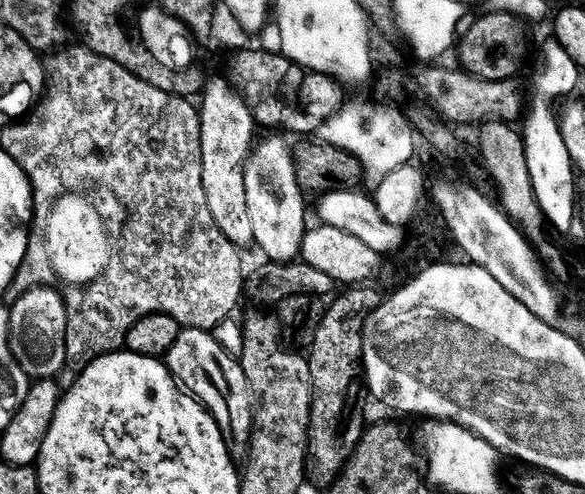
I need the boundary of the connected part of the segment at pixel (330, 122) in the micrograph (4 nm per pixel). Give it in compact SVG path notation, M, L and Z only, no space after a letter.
M367 101L347 102L326 119L319 130L322 144L334 146L359 160L365 166L366 178L382 180L395 168L410 164L414 158L414 145L417 139L406 116L393 108Z

